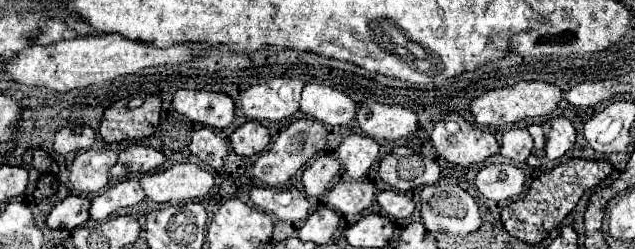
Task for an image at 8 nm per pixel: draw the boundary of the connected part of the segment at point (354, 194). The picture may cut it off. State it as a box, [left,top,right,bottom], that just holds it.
[327,181,375,213]

